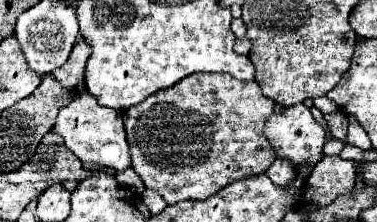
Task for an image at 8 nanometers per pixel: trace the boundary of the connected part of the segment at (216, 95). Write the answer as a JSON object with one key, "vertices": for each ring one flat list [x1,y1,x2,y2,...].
{"vertices":[[229,73,189,75,171,89,159,91,123,113,133,169,143,179,145,187,155,189,169,205,183,199,207,199,225,185,265,173,271,167,275,157,263,137,263,127,271,113,273,101,261,93,261,87,255,81,237,81]]}

